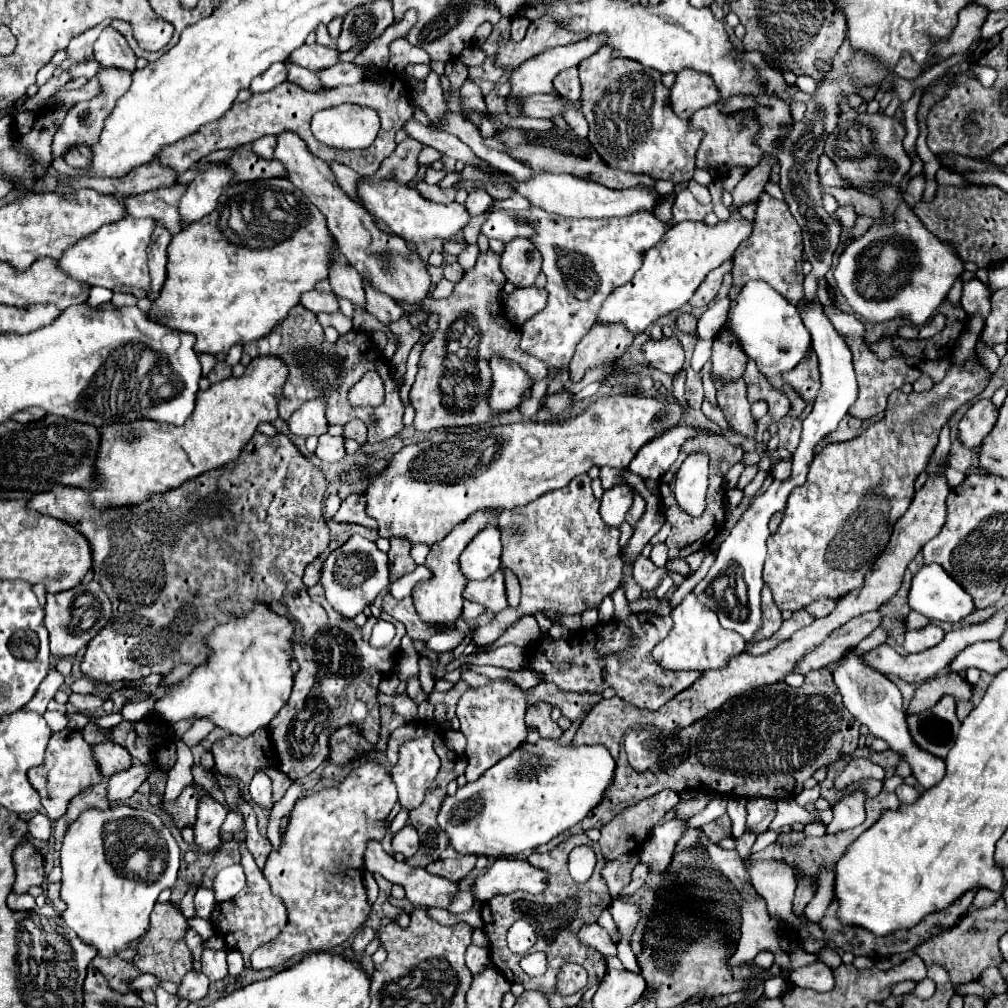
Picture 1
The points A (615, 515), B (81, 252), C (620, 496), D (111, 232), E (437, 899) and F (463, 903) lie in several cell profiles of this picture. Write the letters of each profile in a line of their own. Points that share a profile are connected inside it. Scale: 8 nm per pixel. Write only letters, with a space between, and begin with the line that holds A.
A C
B D
E
F

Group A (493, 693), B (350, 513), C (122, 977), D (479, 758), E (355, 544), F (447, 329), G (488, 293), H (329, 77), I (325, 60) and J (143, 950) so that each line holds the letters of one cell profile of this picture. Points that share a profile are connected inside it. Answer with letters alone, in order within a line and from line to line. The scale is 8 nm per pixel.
A D
B
C
E
F G
H
I
J

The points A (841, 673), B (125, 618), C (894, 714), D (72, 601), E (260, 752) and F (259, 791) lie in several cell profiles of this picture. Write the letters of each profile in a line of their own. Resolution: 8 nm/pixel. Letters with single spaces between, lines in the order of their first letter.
A C
B
D
E
F

